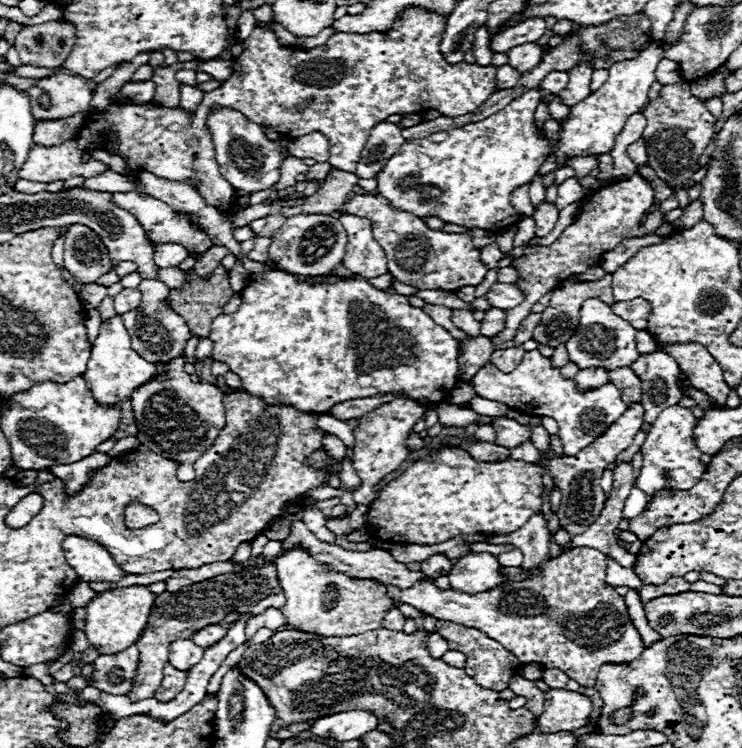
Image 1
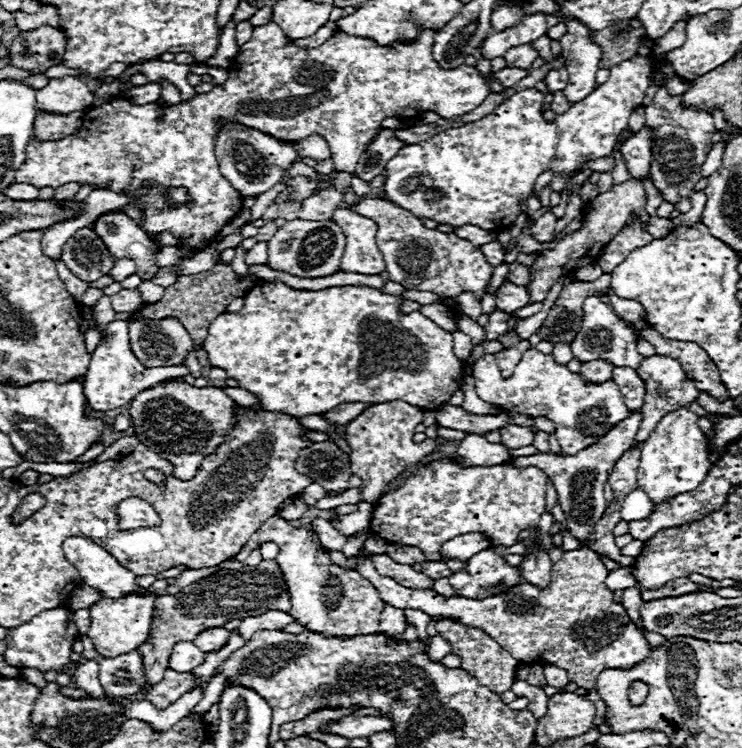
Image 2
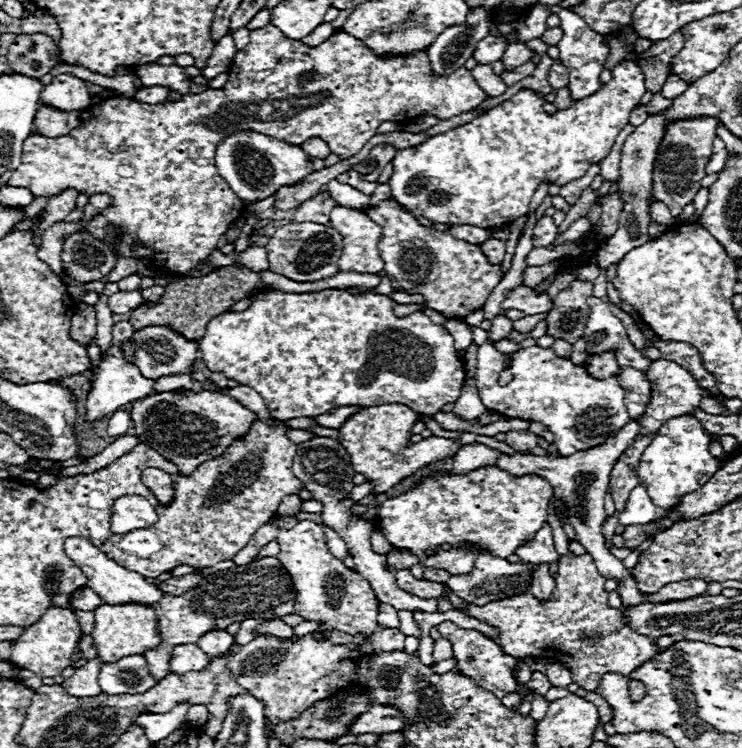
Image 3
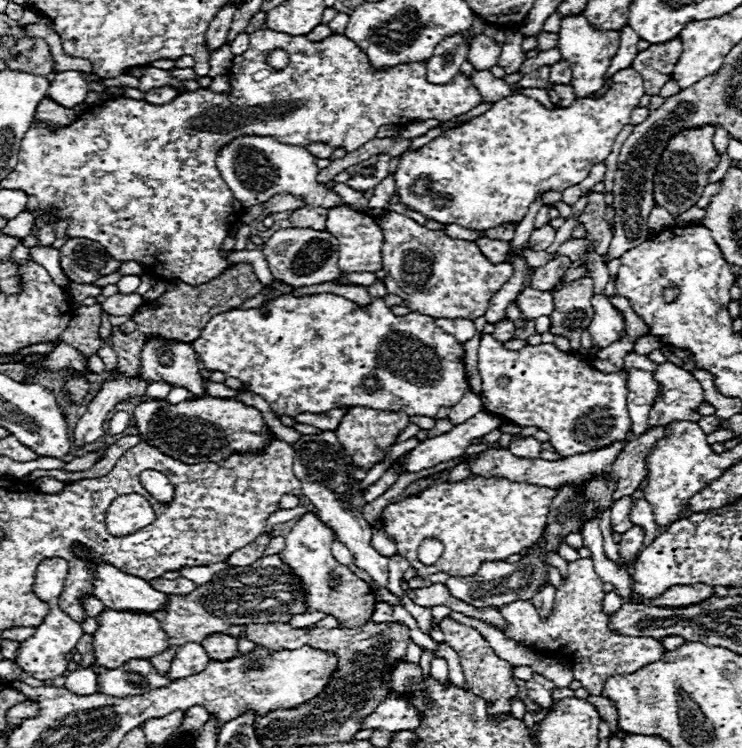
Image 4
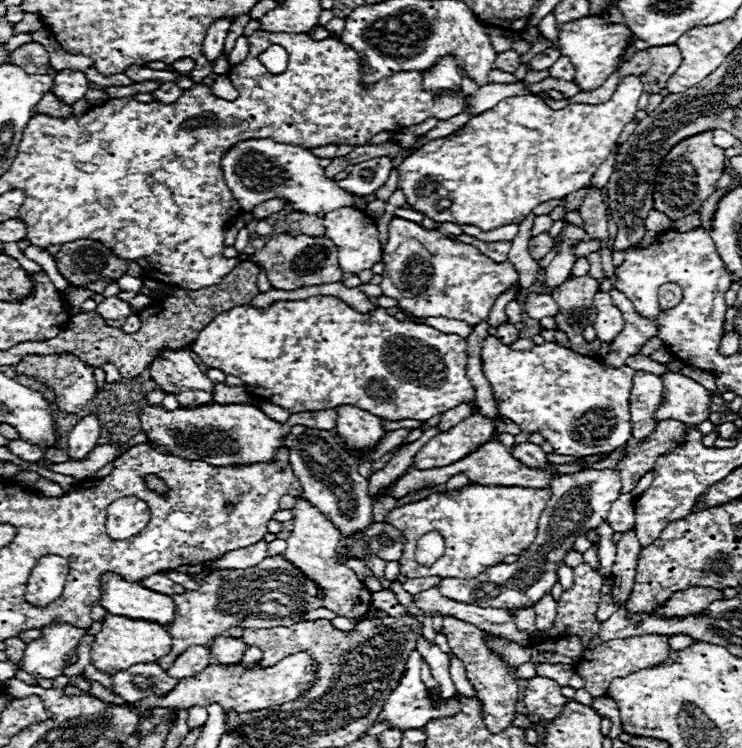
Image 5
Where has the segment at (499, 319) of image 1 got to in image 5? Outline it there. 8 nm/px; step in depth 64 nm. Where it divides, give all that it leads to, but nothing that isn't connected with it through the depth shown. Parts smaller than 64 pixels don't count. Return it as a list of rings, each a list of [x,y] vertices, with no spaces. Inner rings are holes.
[[[500,324],[496,328],[496,338],[500,338],[500,342],[504,342],[506,346],[510,346],[514,340],[518,340],[518,330],[512,324]]]

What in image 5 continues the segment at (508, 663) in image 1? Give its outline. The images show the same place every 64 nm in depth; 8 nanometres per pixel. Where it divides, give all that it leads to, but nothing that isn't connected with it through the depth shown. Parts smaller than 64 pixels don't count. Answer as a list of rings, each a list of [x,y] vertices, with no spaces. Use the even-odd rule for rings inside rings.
[[[444,616],[444,626],[442,626],[444,636],[448,638],[448,646],[450,650],[464,662],[466,668],[466,678],[470,680],[470,684],[476,690],[476,696],[482,700],[484,704],[484,714],[492,716],[490,720],[486,720],[486,728],[490,732],[500,732],[506,726],[512,724],[514,714],[516,714],[516,702],[518,702],[518,686],[516,680],[510,676],[510,672],[506,670],[506,664],[486,646],[484,638],[482,638],[482,630],[468,624],[468,622],[460,622],[458,618],[448,618]]]

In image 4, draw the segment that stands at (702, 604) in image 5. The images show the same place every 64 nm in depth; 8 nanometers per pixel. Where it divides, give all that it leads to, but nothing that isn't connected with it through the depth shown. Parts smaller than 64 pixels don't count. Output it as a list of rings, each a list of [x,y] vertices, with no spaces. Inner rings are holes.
[[[700,582],[692,586],[672,586],[672,590],[664,590],[660,598],[652,598],[650,606],[690,606],[698,604],[714,594],[712,586],[704,586]]]

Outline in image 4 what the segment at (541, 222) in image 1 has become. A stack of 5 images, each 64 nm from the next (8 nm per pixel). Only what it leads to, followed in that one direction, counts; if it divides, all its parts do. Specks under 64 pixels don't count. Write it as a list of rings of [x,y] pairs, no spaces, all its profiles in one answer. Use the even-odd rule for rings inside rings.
[[[544,224],[542,228],[534,228],[530,236],[530,250],[546,250],[554,242],[556,230],[550,224]]]

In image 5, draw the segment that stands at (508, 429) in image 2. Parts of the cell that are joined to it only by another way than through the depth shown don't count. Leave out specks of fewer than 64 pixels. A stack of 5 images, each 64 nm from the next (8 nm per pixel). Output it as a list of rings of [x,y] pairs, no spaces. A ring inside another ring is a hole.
[[[522,442],[522,444],[514,446],[512,456],[532,468],[544,468],[546,464],[550,464],[546,460],[546,452],[538,444],[532,444],[532,442]]]

